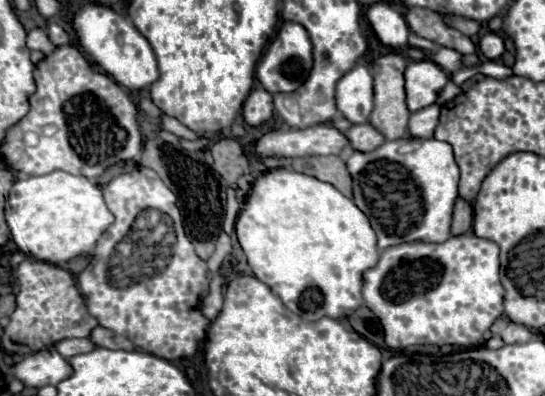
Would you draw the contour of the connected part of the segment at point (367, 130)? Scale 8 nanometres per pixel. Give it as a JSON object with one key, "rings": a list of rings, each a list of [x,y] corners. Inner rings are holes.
{"rings":[[[364,123],[364,125],[352,125],[348,131],[346,131],[346,137],[350,139],[352,147],[358,149],[358,151],[372,151],[376,147],[380,147],[386,137],[384,133],[380,133],[376,127],[372,127],[370,123]]]}

